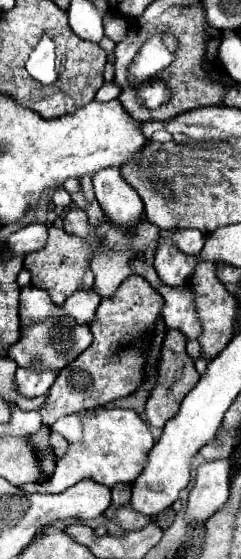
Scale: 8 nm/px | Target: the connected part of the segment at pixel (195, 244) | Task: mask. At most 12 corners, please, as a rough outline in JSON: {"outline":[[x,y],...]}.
{"outline":[[196,230],[162,232],[176,246],[194,254],[204,246],[204,234]]}

